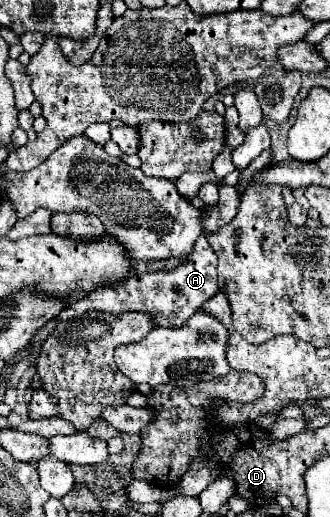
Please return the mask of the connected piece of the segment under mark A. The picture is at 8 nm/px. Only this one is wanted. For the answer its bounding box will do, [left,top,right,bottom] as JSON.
[32,234,218,362]

